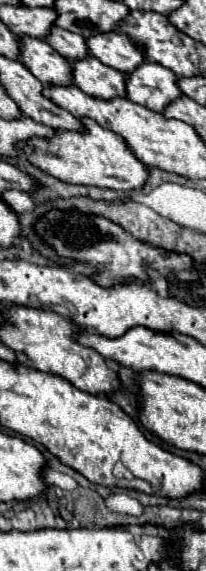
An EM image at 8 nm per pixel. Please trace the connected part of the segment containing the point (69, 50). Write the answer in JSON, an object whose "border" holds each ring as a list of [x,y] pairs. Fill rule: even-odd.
{"border":[[[52,26],[52,32],[46,38],[46,42],[56,52],[60,52],[64,58],[68,58],[70,62],[76,62],[76,58],[88,58],[90,56],[84,36],[72,34],[72,32],[68,32],[64,28],[58,28],[58,26]]]}

